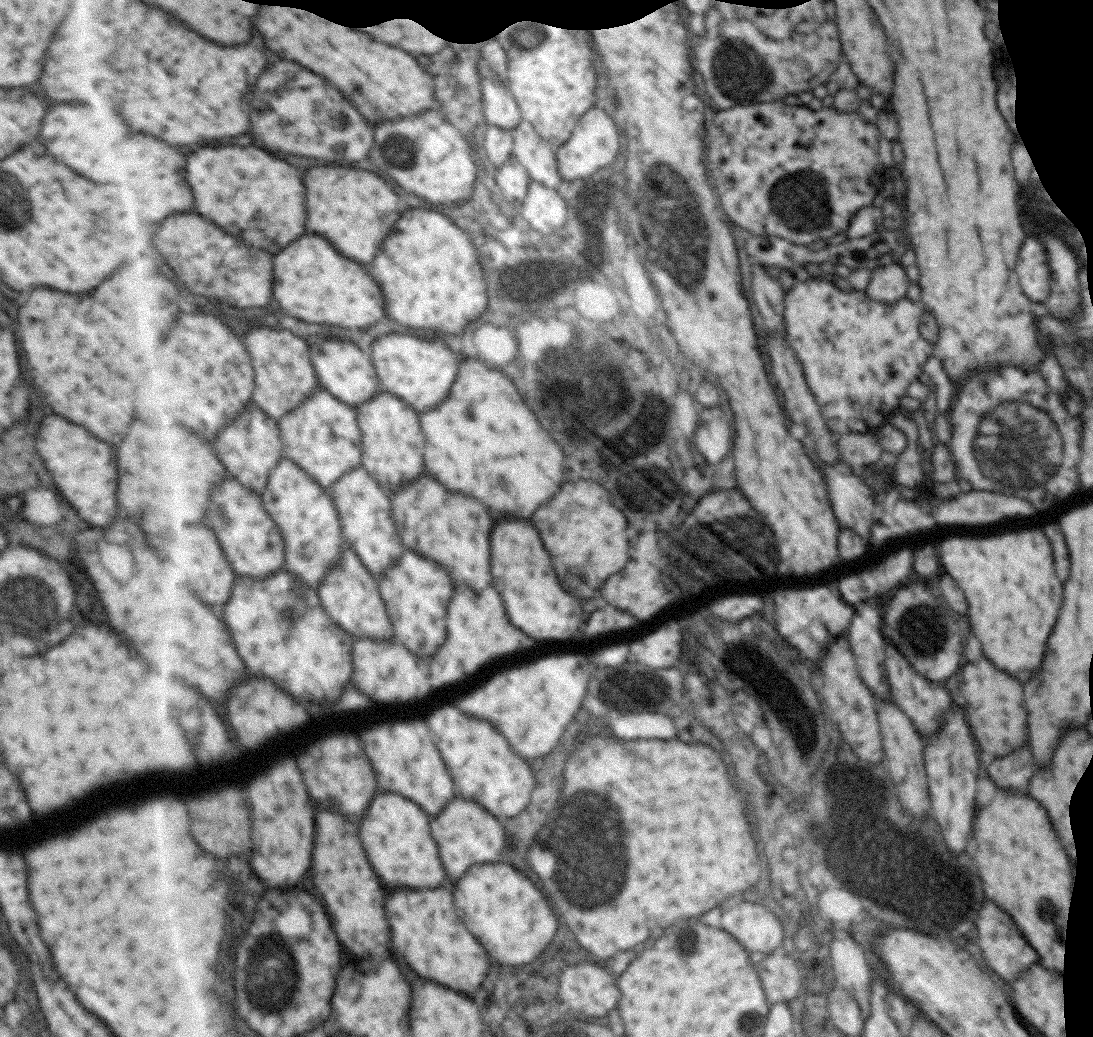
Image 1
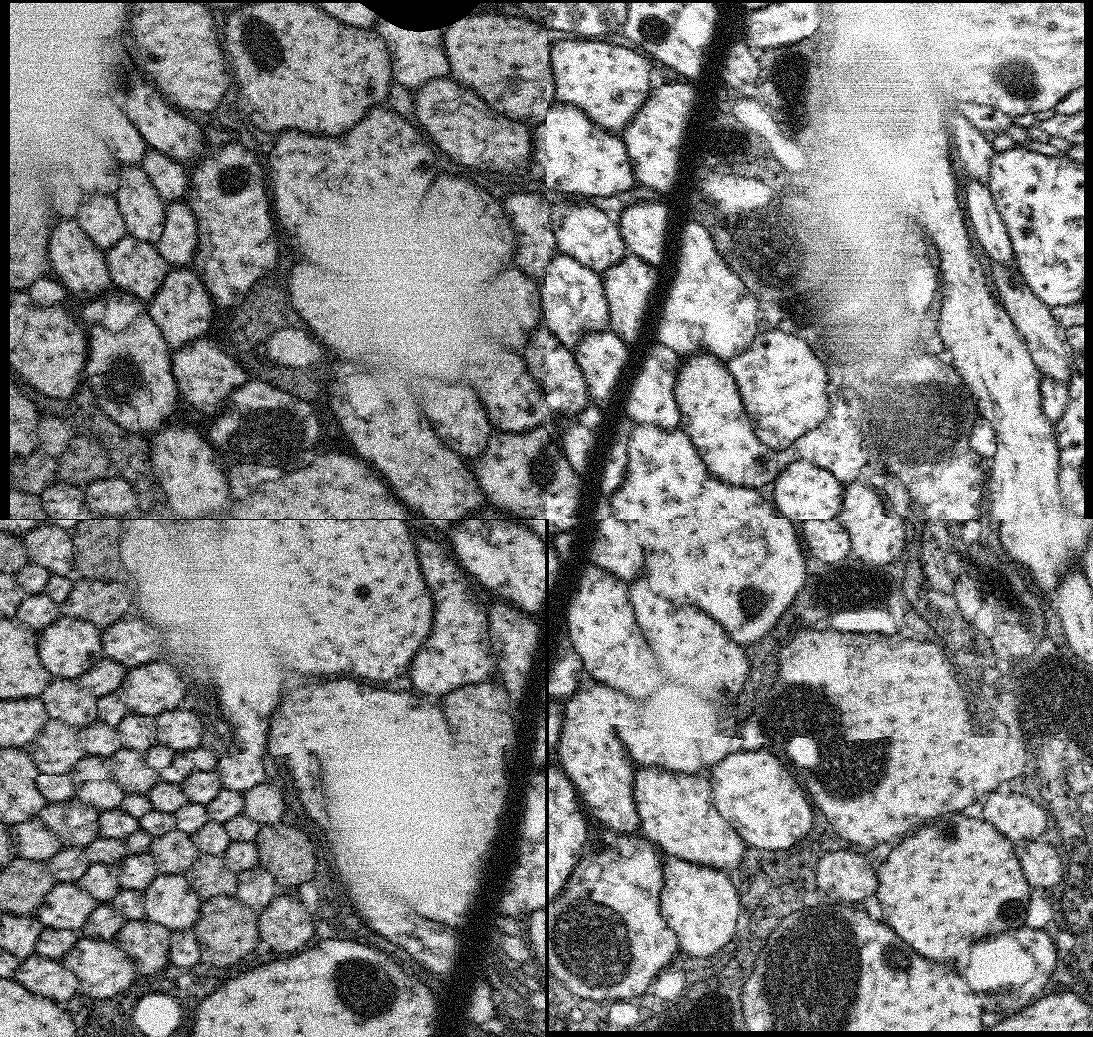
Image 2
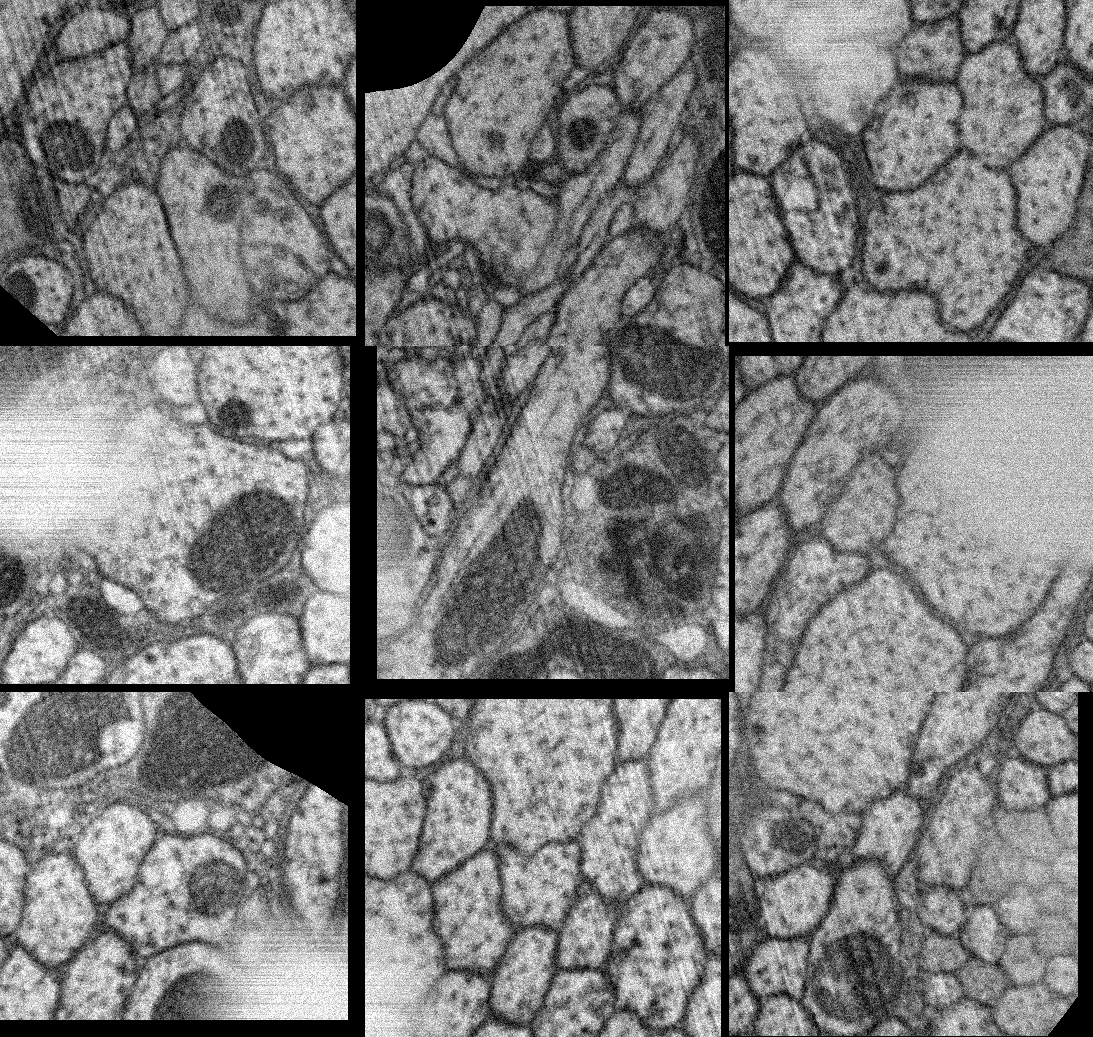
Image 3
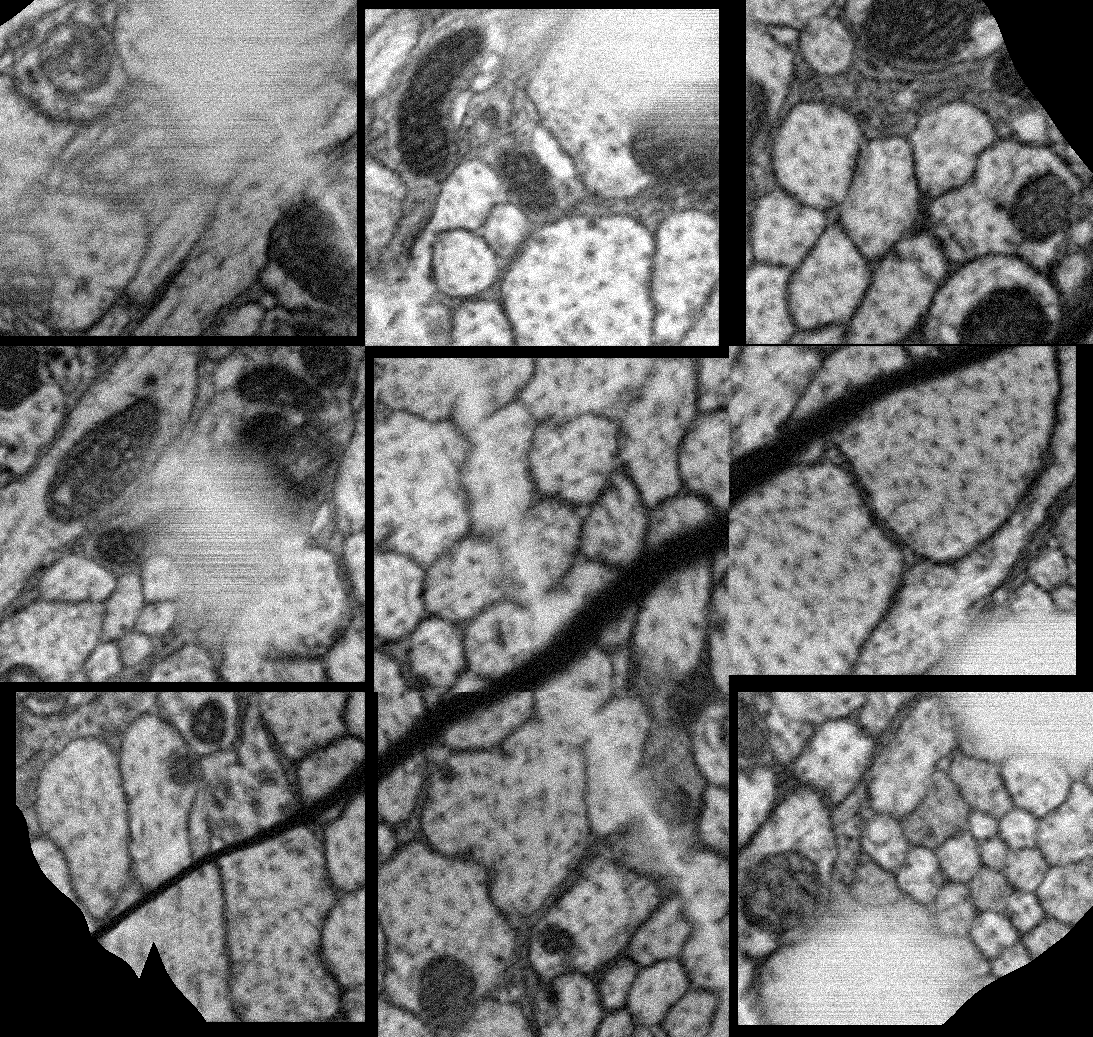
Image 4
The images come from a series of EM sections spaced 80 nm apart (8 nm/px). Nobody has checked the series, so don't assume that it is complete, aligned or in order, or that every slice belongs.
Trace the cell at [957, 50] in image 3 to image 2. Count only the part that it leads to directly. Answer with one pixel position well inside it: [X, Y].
[511, 308]

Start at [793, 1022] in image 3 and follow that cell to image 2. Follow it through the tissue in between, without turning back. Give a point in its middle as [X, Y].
[136, 268]

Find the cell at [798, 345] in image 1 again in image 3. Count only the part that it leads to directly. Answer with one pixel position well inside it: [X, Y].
[444, 398]

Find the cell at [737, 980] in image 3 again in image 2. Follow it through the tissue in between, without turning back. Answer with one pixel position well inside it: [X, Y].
[178, 247]

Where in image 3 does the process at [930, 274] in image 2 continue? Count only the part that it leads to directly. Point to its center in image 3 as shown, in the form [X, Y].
[604, 430]

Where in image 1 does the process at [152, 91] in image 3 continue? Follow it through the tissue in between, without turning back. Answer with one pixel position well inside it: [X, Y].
[501, 108]

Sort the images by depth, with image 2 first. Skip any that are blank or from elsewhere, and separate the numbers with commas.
2, 1, 4, 3

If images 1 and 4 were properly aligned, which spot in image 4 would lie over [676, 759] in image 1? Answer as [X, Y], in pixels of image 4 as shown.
[559, 111]

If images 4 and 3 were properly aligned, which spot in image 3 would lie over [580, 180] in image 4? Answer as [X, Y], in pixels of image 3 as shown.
[147, 614]

